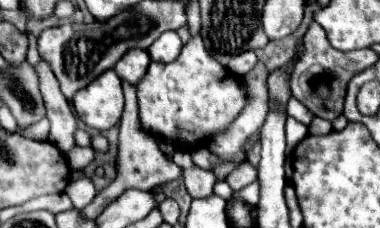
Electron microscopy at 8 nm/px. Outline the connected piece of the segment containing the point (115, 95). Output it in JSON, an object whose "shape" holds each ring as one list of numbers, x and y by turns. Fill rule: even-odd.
{"shape":[[106,70,92,84,76,92,72,98,78,118,100,132,112,128,120,122,124,110,122,82,114,70]]}

